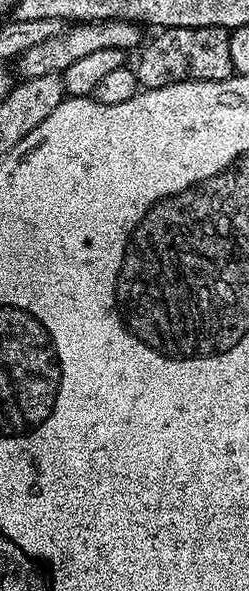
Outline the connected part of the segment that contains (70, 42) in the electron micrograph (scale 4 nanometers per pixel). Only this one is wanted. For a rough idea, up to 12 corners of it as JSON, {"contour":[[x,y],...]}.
{"contour":[[131,20],[75,22],[17,57],[19,80],[62,74],[96,50],[138,49]]}

